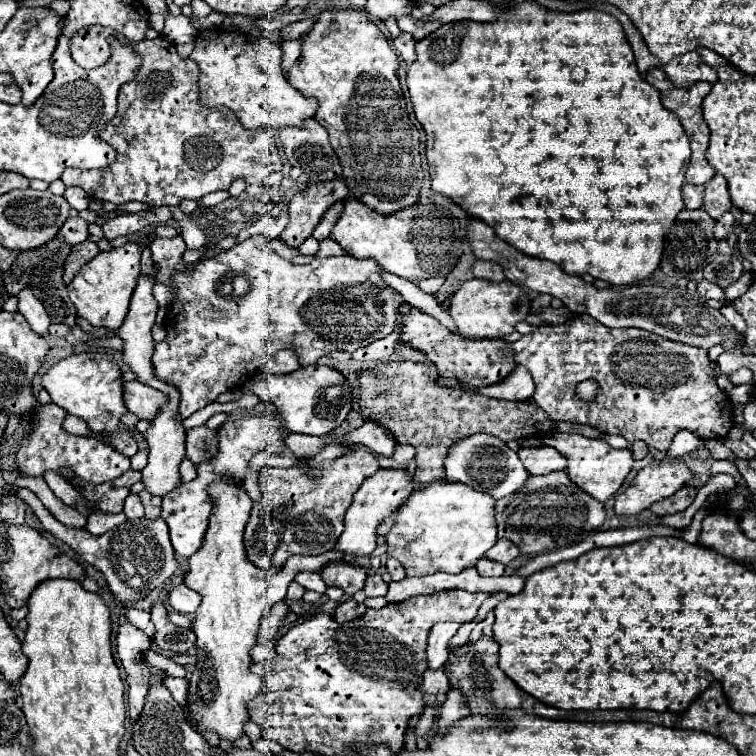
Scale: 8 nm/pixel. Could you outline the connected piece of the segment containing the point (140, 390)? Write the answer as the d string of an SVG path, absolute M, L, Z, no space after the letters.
M123 382L123 400L131 414L145 420L151 420L167 402L163 392L155 392L153 388L141 382Z

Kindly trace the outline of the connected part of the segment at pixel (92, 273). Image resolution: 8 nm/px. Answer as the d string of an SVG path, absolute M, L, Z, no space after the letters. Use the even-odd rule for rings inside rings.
M127 242L121 248L111 248L109 252L101 252L93 260L89 260L69 284L69 298L77 308L77 314L85 318L95 328L117 330L127 314L131 294L137 286L139 278L139 258L141 258L141 244Z

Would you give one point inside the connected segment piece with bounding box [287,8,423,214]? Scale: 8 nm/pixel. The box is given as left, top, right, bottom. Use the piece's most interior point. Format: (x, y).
(346, 64)

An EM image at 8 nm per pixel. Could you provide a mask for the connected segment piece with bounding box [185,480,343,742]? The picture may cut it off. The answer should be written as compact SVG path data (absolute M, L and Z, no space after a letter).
M219 480L217 484L209 484L209 498L213 500L209 528L201 548L189 558L191 570L185 574L185 586L203 596L193 622L193 632L197 636L195 656L199 664L195 664L189 678L189 714L201 730L219 732L221 740L233 742L243 734L243 724L247 722L245 702L263 690L263 680L249 670L249 650L255 646L263 614L275 602L285 600L287 586L297 572L319 572L327 562L341 560L343 552L331 550L319 556L291 556L283 570L269 574L251 564L245 556L243 530L253 506L245 486Z

